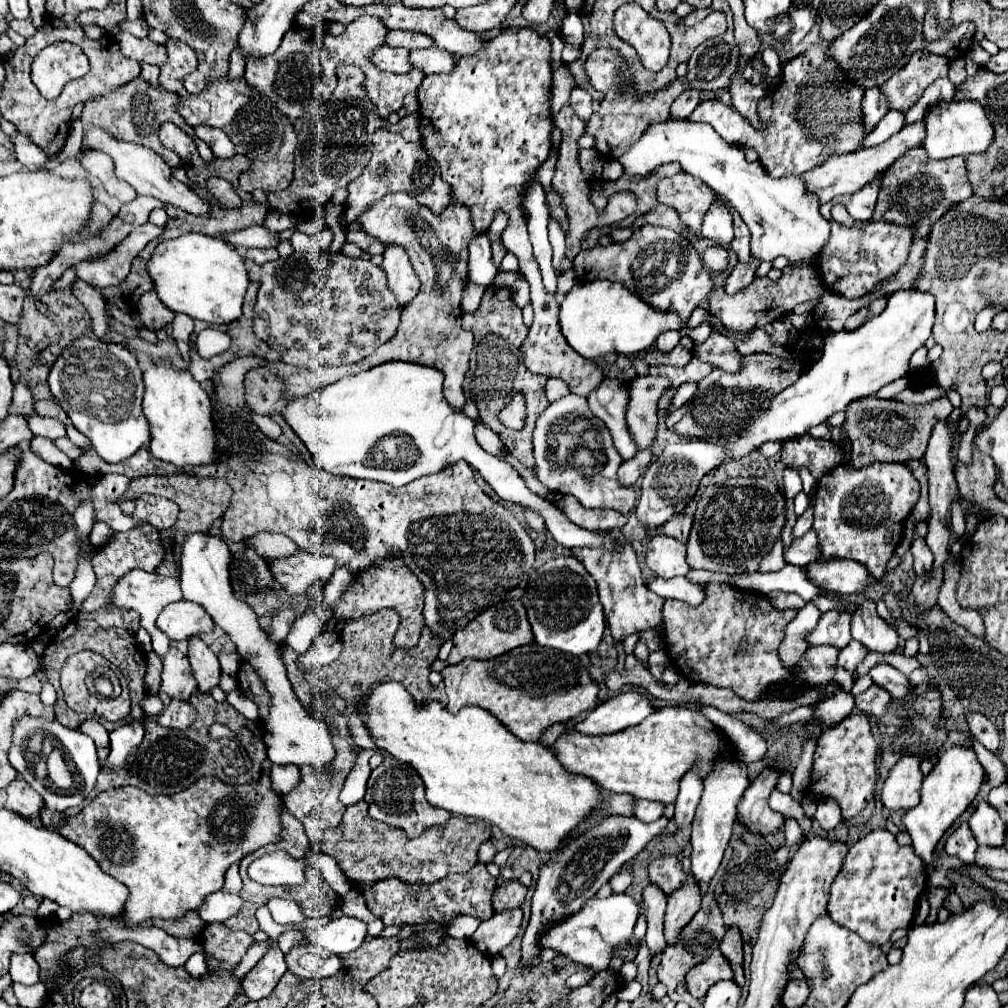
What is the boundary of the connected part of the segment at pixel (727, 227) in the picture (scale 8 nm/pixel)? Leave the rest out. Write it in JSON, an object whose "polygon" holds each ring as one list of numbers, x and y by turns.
{"polygon":[[715,203,715,207,711,207,711,211,707,211,707,215,703,219,701,235,707,239,719,241,719,245,723,245,723,247,733,241,733,221,731,221,727,207,723,207,721,203]]}

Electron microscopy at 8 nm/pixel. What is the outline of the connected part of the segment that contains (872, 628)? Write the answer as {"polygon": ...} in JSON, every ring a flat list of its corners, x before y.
{"polygon":[[871,599,863,601,851,621,851,635,853,639,861,641,869,651,891,653,897,649,897,633,891,625,887,625,875,609]]}

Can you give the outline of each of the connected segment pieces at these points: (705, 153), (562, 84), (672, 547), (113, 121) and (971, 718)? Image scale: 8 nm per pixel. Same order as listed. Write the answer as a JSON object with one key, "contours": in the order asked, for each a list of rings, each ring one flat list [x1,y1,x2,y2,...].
{"contours":[[[669,115,665,121,661,123,651,123,645,133,641,135,641,139,633,145,633,149,629,149,627,153,621,155,619,159,625,167,625,173,629,175,647,175,651,173,655,167,677,161,681,163,683,171,689,175,699,177,701,181,705,181,715,193,719,193,721,197,725,197,727,201,731,201,731,205,741,213,743,221,749,225,751,229,751,253,757,261,773,261,775,257,783,255,789,261,805,261,805,263,813,263,823,247,823,243,827,243,831,225,827,219,823,219,823,215,819,213,819,201,815,195,805,195,805,187,803,181,797,175,789,175,787,179,771,179,767,175,767,171,763,171,763,165,759,161,749,163,745,159,745,153,741,147,727,143,719,133,715,133,715,129,709,123,697,123,697,121,689,121,689,119,677,119,673,115]],[[559,67,555,73,553,73,553,91,551,91,551,113,555,115,563,103,569,99,569,93,571,89,575,87,575,81,573,77,567,73,565,67]],[[655,535,647,549,647,565,655,575,663,579,687,575,689,565,685,555,687,555,685,543,669,535]],[[141,75,121,87,115,87,111,93,107,95,99,95,91,101,85,103,83,107,83,113,81,113,81,121,83,125,89,125,89,123,99,123,101,127,107,127,109,131,115,131,115,135,119,135,119,139,127,139,127,141,133,141,133,143,139,143,139,145,145,145,145,147,151,147,155,151,159,151,159,155,163,155,163,159,173,167,177,165,177,153,163,147,163,143,159,141,159,127,161,123,165,121,173,121,175,125,179,125,187,135,191,135,197,143,197,149,199,149,199,155,201,159,205,161,211,161,215,159,213,151,201,141,195,137,193,133,193,127,185,123,185,119,179,115,177,111,177,103,179,103,179,95,163,89,159,83,147,83]],[[969,711,965,719,967,719,971,735,975,739,979,739,989,751,997,751,997,747,999,747,999,731,995,729,995,725,985,715,973,713,973,711]]]}

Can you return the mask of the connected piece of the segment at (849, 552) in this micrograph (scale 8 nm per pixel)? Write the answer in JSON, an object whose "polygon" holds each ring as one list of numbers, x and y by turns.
{"polygon":[[849,463,827,471,815,491,815,531,819,535,821,553,825,557,855,559,865,563,871,575,887,587,885,603,891,617,903,619,899,595,889,589,887,563,901,541,901,521,911,513,919,499,919,481,905,463,871,463,861,469,851,469]]}

